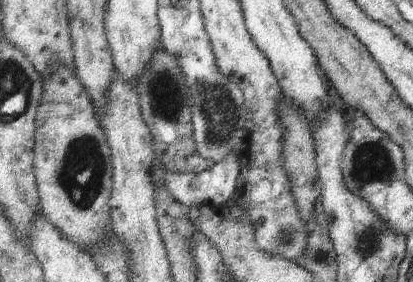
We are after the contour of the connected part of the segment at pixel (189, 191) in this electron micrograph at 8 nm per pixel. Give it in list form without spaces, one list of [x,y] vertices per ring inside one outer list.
[[[227,154],[224,160],[204,173],[165,174],[165,189],[180,204],[192,208],[195,204],[225,204],[234,197],[241,155]]]

